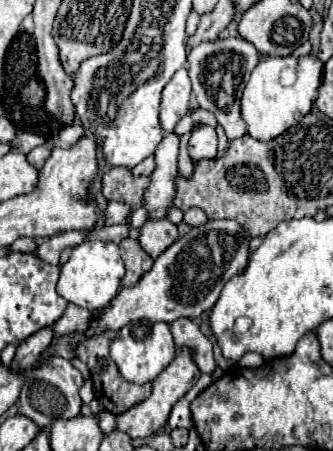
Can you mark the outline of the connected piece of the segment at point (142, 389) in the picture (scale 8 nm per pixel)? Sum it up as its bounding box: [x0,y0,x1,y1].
[76,330,152,414]

